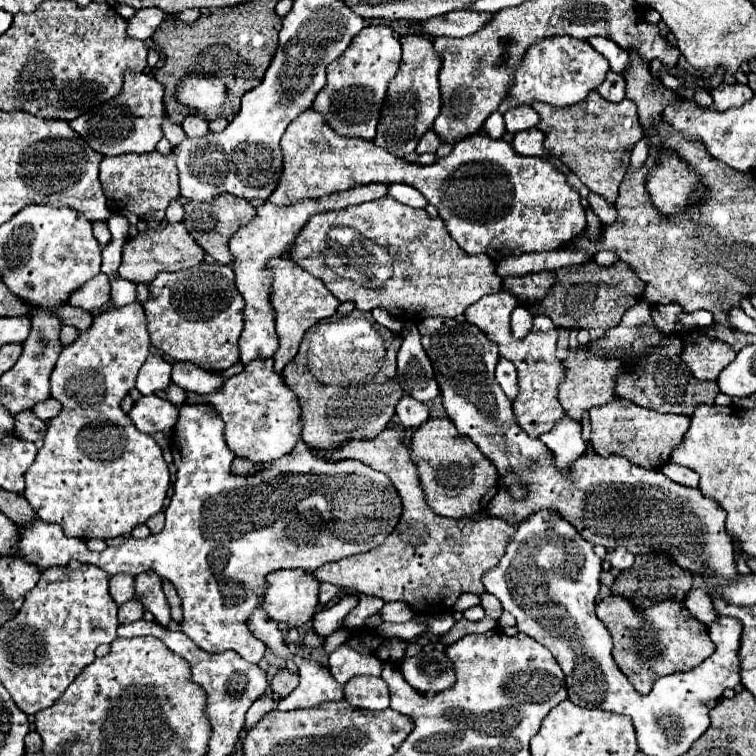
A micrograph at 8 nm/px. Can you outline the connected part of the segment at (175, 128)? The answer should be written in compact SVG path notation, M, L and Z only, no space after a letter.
M164 115L164 121L162 121L162 131L164 131L164 137L166 137L172 145L178 145L178 143L186 137L180 125L176 125L174 121L168 121L168 115Z

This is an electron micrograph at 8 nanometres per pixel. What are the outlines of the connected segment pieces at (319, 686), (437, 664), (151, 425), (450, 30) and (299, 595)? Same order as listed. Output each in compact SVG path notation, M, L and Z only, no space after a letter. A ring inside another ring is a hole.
M300 657L300 659L296 659L296 665L298 665L298 675L300 675L300 685L288 695L288 705L286 705L286 699L284 699L284 705L282 705L282 699L278 701L280 711L314 707L322 701L342 697L340 683L330 673L326 673L326 671L322 673L318 661Z
M424 651L414 657L404 657L400 663L400 673L420 693L438 693L454 685L452 663L442 651L436 651L436 659Z
M146 395L134 403L128 415L138 431L154 435L158 431L168 433L176 427L176 415L180 413L178 409L180 407L170 403L168 399L162 399L158 395Z
M472 9L444 13L444 17L432 17L432 21L420 23L420 33L436 39L436 37L466 37L482 29L484 23L492 19L492 13L476 13Z
M300 569L274 571L268 577L262 607L276 621L292 627L304 625L314 617L318 605L318 581Z

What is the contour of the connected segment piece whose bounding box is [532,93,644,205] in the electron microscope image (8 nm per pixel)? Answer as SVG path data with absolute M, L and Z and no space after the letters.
M590 93L580 105L570 105L564 109L556 109L554 105L534 105L540 115L538 129L546 135L544 147L550 155L558 157L580 181L596 195L604 197L610 205L614 205L618 197L618 185L630 167L630 155L640 141L642 127L638 123L636 105L624 99L620 103L610 103L602 99L598 93Z

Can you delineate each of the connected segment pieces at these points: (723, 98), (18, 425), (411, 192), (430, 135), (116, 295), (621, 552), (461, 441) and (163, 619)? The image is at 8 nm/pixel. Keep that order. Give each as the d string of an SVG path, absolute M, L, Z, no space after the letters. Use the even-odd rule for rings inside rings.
M722 83L722 85L718 85L716 89L712 89L710 93L712 93L712 99L714 99L714 109L720 111L720 113L722 113L724 109L740 107L740 105L744 105L748 99L754 97L754 91L752 91L748 85L740 85L740 83L734 83L734 85Z
M32 411L18 413L14 419L16 419L16 423L14 423L16 437L26 439L26 441L38 441L38 439L42 439L46 435L44 421L40 421Z
M394 183L394 185L388 185L388 195L394 197L396 201L404 203L404 205L410 205L410 207L416 207L416 209L424 209L428 205L428 201L424 199L424 195L420 195L416 189L412 189L410 185L402 185L402 183Z
M430 129L430 131L420 139L420 143L418 143L418 147L416 147L416 153L418 153L418 155L422 155L422 153L436 153L436 149L438 149L440 145L442 145L440 137L436 137L436 131Z
M116 279L110 283L112 285L112 303L114 305L126 305L126 303L134 303L138 297L136 285L124 279Z
M616 547L616 549L612 549L612 551L608 553L606 559L608 559L610 567L616 567L616 569L620 569L620 571L630 569L632 563L634 563L634 555L628 553L624 547Z
M428 419L410 439L410 459L418 469L420 487L426 505L444 517L462 519L474 513L484 513L488 501L498 491L498 471L480 453L480 449L458 429L450 419Z
M140 573L136 577L136 599L154 615L156 623L164 627L170 623L170 605L162 593L162 579L156 573Z

